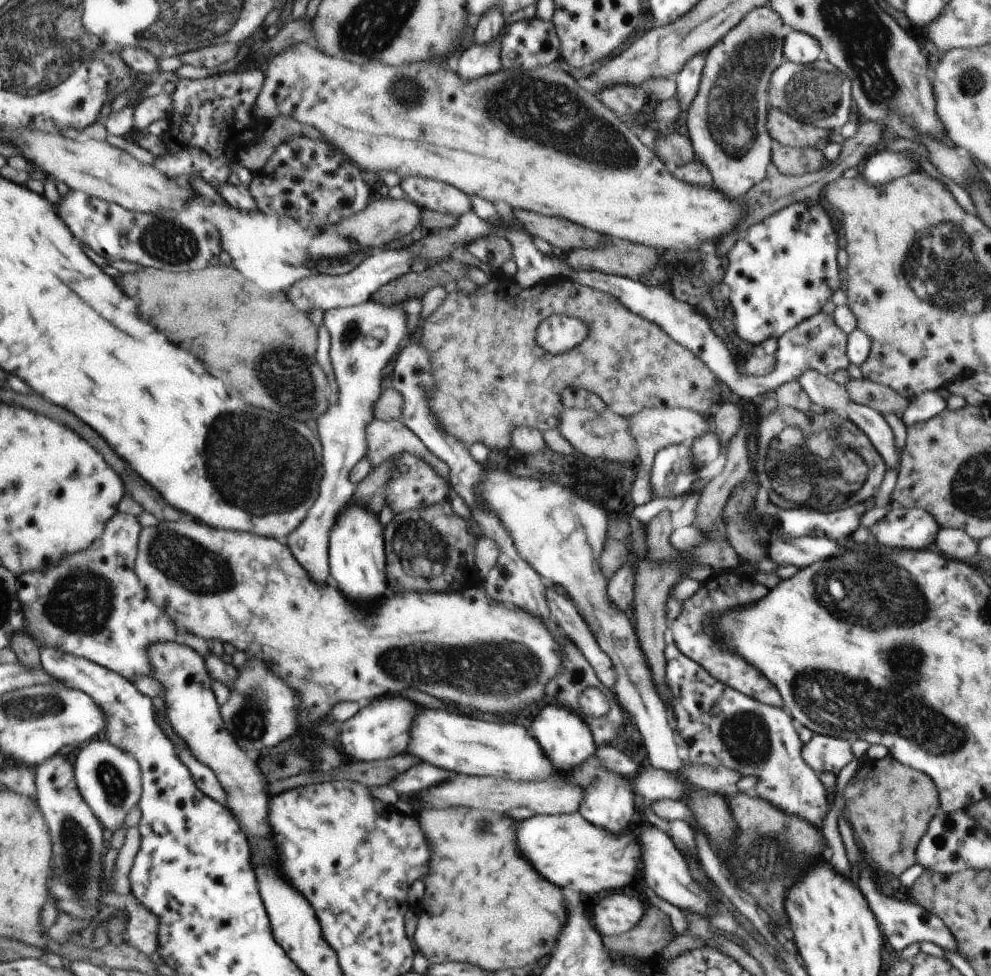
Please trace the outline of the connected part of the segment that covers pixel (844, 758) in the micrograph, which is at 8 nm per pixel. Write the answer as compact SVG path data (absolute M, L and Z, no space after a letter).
M814 733L801 752L802 760L814 772L830 772L834 776L854 760L850 742Z

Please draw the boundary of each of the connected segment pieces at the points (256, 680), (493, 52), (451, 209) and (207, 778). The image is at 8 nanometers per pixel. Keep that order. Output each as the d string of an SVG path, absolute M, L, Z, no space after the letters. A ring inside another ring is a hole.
M251 660L247 668L238 671L239 679L231 689L230 702L222 706L222 716L227 729L231 733L235 732L237 740L241 734L239 744L243 744L243 748L257 760L259 750L275 748L297 732L297 710L301 708L301 696L279 676L275 676L261 660ZM265 706L271 706L271 710Z
M493 38L485 44L473 44L465 49L452 66L459 78L475 80L500 70L500 38Z
M421 177L400 179L399 186L405 198L413 201L419 208L435 210L454 217L472 210L470 198L453 185Z
M185 744L176 748L178 758L189 768L199 790L215 802L219 802L221 806L226 806L226 791L217 779L215 772L197 760Z

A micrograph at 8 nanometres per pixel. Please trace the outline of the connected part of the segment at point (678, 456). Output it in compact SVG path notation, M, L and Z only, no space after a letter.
M689 444L667 445L654 455L654 462L651 463L651 476L649 479L652 496L673 497L689 491L691 483L696 478L699 469L694 468L693 452Z

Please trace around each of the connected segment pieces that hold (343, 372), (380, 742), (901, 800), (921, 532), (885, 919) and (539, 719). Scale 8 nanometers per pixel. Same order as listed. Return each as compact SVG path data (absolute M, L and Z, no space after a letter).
M370 298L360 305L337 307L325 312L323 321L331 338L330 360L336 384L339 384L339 400L317 420L324 448L320 495L307 518L284 540L303 568L309 570L313 580L325 582L329 578L330 532L357 490L349 476L359 460L366 456L365 429L374 419L374 404L381 392L381 378L384 378L383 368L408 342L405 314L401 304L383 306Z
M388 694L375 699L375 704L363 706L343 724L343 732L339 738L343 742L344 755L348 760L355 758L356 762L370 762L401 754L407 748L411 720L414 721L416 713L417 706L403 696Z
M890 755L883 759L863 762L858 766L855 778L844 789L842 798L845 800L844 813L857 842L867 861L875 864L875 868L899 877L907 868L917 864L917 847L926 835L930 821L939 812L937 786L929 776L909 766L900 764Z
M891 506L868 530L883 547L920 551L934 543L941 526L921 508Z
M861 868L861 876L859 876L857 888L861 890L862 894L866 898L866 902L867 905L870 906L871 913L878 918L882 932L885 934L889 946L896 954L912 943L917 942L920 944L924 941L936 945L943 951L956 951L956 944L954 943L953 936L949 933L945 924L942 924L940 919L937 919L933 914L926 912L913 901L897 901L894 898L879 894L879 892L875 890L875 886L873 886L873 882L871 882L869 874L867 874L863 868Z
M551 702L543 706L537 712L537 716L531 716L531 728L527 728L527 730L541 746L546 758L559 771L559 774L581 767L597 751L590 728L580 715Z

